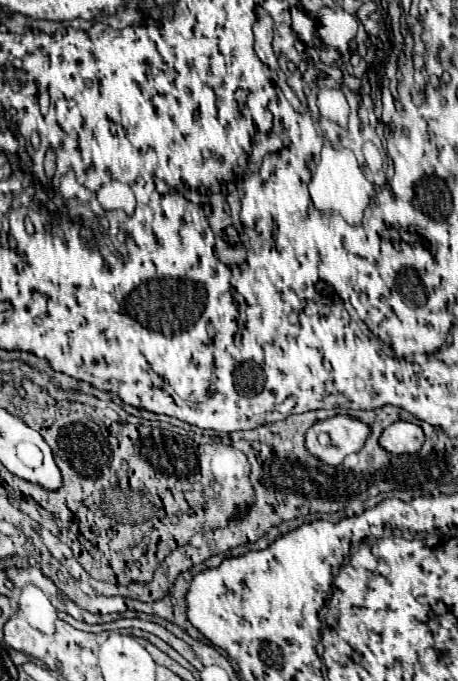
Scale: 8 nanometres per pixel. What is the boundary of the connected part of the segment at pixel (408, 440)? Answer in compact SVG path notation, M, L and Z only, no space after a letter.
M397 421L381 433L379 441L381 441L381 449L385 449L387 453L393 453L393 455L415 453L423 445L423 431L413 423Z

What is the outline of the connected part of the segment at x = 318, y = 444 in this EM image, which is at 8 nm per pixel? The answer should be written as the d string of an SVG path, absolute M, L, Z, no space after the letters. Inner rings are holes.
M335 415L331 419L315 423L305 435L307 451L325 461L325 465L341 465L347 455L357 453L365 439L369 437L369 427L349 415Z

